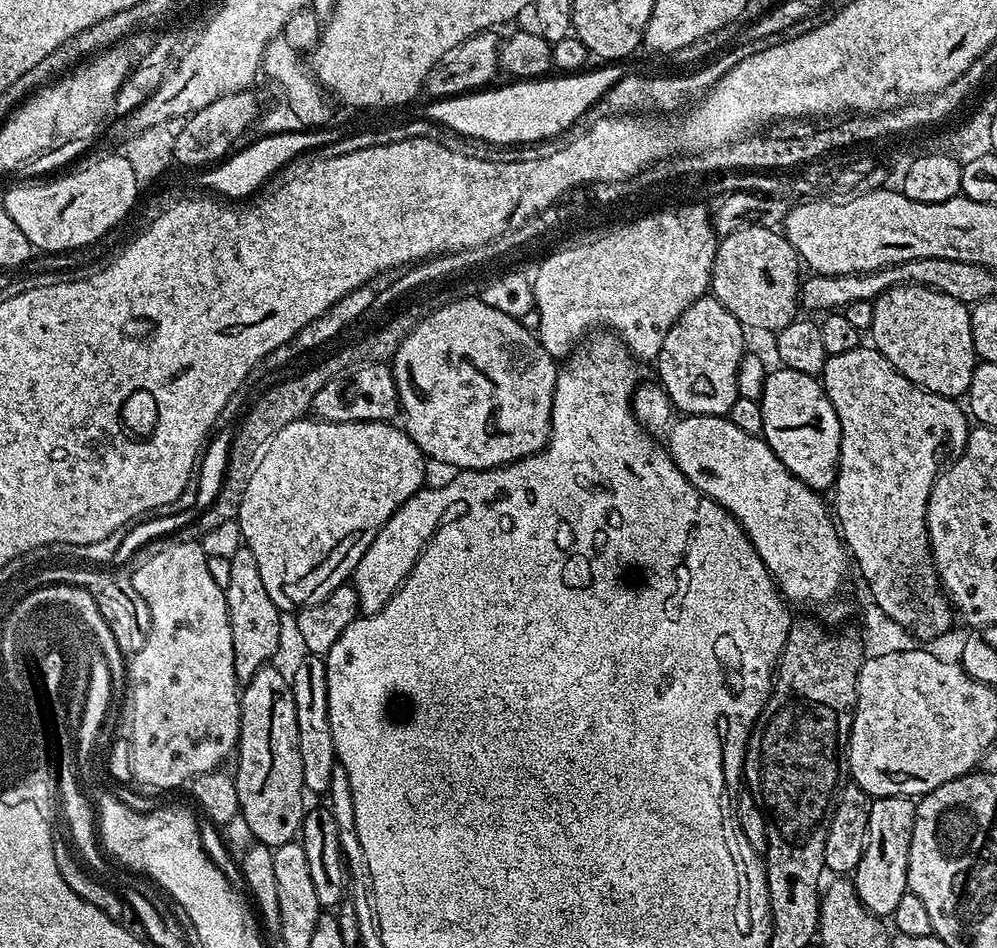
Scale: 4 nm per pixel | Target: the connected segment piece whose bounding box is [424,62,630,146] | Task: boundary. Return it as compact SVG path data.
M622 62L600 67L538 80L510 82L502 88L477 90L462 96L443 97L429 101L424 114L432 122L446 125L470 140L507 146L541 143L568 129L630 72Z

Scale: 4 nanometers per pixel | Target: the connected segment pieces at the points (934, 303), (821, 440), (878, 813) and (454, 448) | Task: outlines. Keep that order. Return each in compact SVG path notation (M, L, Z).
M896 284L874 302L871 343L910 382L940 396L960 398L974 378L978 357L970 330L969 305L934 288Z
M783 366L771 369L766 378L766 386L760 399L762 406L762 439L768 443L770 450L784 463L786 470L794 474L803 484L823 493L824 488L831 489L836 483L836 472L840 469L840 419L826 394L823 383L802 370L790 370Z
M881 796L872 800L870 806L870 826L868 827L868 841L864 847L862 854L862 862L858 862L854 873L854 883L858 898L862 898L862 902L872 911L875 916L881 918L891 917L894 906L898 906L898 901L902 899L902 894L908 891L908 859L910 858L910 838L914 834L914 818L916 817L916 800L907 796Z
M467 298L450 300L448 304L429 311L424 319L414 326L412 333L405 338L393 354L390 361L392 377L398 390L402 427L410 439L416 443L418 450L423 452L429 461L437 460L440 464L449 464L452 468L472 468L483 470L499 468L502 464L512 464L527 456L533 456L548 445L548 436L552 432L552 403L556 389L557 361L540 344L540 337L524 324L519 324L517 317L504 308L496 308L483 298Z

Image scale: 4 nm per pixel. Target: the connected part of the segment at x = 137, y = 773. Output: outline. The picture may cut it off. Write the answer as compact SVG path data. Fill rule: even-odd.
M168 542L165 548L160 548L149 560L144 560L136 568L136 573L131 573L130 579L134 590L142 594L142 602L150 610L150 634L146 638L146 646L138 650L127 661L127 695L132 696L132 717L128 720L128 736L132 741L128 744L128 760L132 763L131 779L152 788L180 788L192 781L195 776L201 776L207 772L215 772L228 755L231 757L237 751L240 738L240 692L234 670L234 642L232 641L232 627L228 617L228 597L225 589L214 582L210 575L208 555L199 542Z

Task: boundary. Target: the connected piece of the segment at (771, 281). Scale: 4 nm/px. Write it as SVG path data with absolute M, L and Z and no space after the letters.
M746 226L742 230L734 230L734 234L719 237L712 263L711 295L715 296L745 329L757 328L760 332L775 334L790 326L792 320L797 319L796 308L801 307L800 285L802 283L802 261L799 254L790 246L783 231L776 228L763 228L762 226Z

